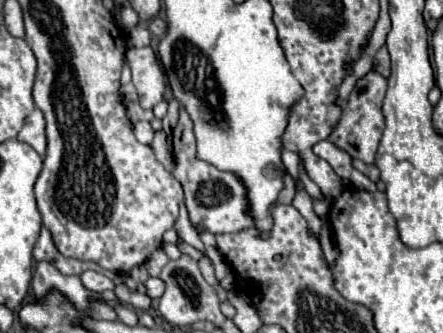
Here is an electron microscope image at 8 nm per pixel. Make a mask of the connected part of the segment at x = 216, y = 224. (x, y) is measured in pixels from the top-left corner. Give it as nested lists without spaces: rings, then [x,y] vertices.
[[[183,106],[179,108],[179,122],[173,130],[173,156],[175,156],[173,176],[181,182],[185,190],[185,206],[189,210],[189,218],[193,226],[207,228],[211,234],[231,234],[253,226],[247,188],[243,180],[235,172],[223,172],[213,164],[197,158],[193,120],[189,118]]]

